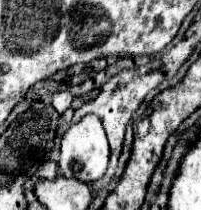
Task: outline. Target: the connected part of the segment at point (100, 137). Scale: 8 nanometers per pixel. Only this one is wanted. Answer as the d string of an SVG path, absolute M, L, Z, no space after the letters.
M86 114L80 122L72 124L66 130L66 134L62 136L60 162L58 162L60 174L66 178L82 180L82 182L94 182L100 176L104 176L104 172L108 168L108 156L110 156L110 148L108 148L106 132L104 132L100 118L96 118L94 114Z

